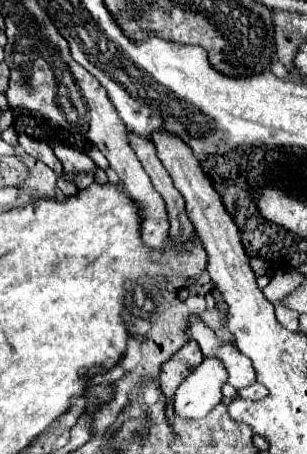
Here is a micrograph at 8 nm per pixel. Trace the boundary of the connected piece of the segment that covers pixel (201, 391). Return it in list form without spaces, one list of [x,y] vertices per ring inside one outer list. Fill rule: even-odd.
[[[205,357],[203,363],[179,385],[175,411],[185,419],[205,417],[221,403],[221,387],[227,383],[227,369],[219,357]]]

